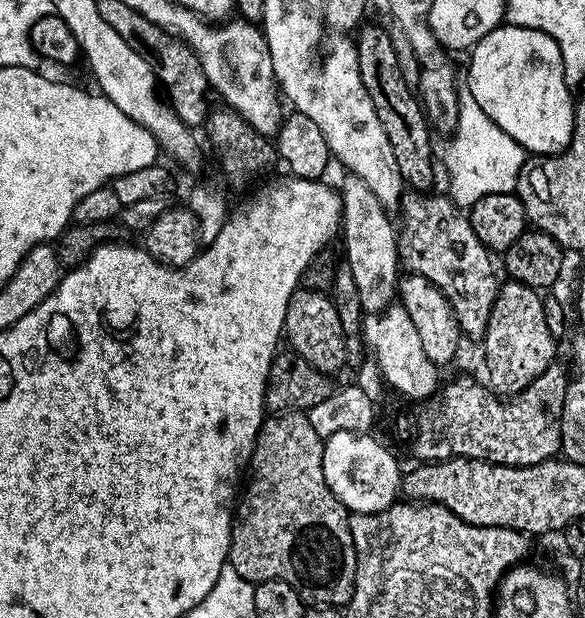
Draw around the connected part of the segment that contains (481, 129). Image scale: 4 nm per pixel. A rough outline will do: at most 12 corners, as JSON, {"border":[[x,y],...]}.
{"border":[[467,90],[444,152],[461,209],[515,189],[524,147]]}

